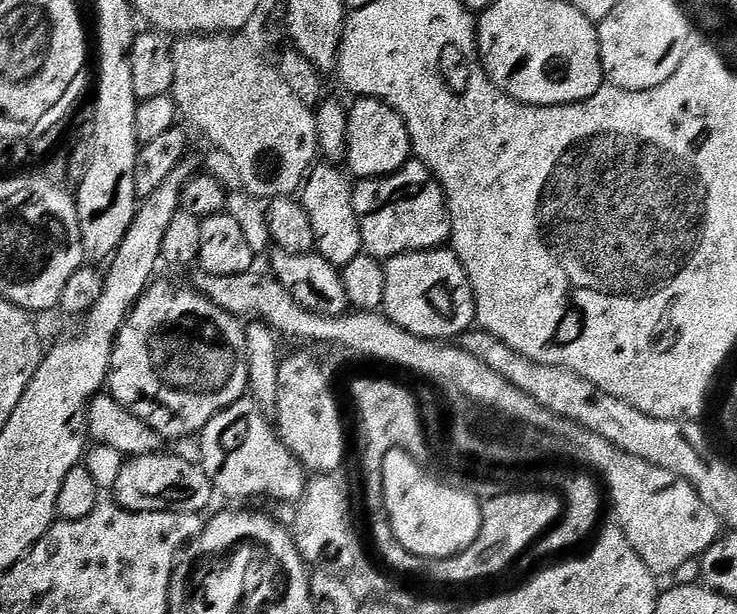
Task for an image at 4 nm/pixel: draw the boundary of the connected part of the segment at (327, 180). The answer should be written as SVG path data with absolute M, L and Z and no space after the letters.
M316 166L309 171L302 185L302 203L314 230L315 251L337 270L343 270L354 258L362 255L364 243L352 205L352 188L344 181L345 173L340 173L334 166L323 167Z

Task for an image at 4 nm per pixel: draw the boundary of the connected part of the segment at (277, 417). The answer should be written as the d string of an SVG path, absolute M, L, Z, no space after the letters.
M288 356L279 361L277 406L274 415L274 428L280 441L286 445L298 463L312 474L336 474L344 464L344 427L345 417L336 418L331 397L328 396L325 381L329 373L320 369L318 361L310 356Z

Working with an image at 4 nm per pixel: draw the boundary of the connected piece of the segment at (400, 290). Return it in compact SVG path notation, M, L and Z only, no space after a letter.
M447 247L433 248L430 252L407 252L393 256L383 267L382 308L393 324L424 340L441 342L459 338L473 327L476 297L455 252Z

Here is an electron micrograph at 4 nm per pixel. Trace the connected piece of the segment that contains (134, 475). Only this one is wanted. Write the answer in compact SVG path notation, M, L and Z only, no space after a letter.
M153 454L151 456L134 456L125 459L122 474L118 474L118 482L114 489L115 503L128 512L198 512L203 513L204 507L214 497L214 489L206 474L195 463L183 460L180 456L164 456Z

